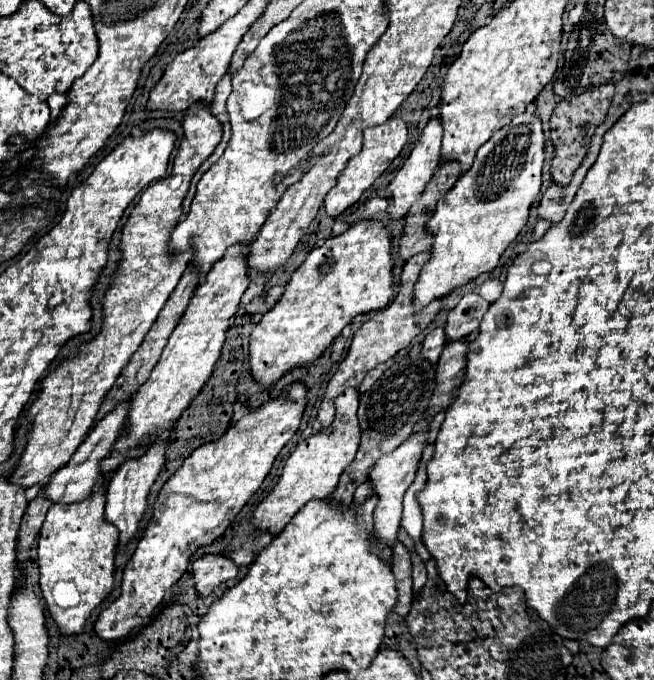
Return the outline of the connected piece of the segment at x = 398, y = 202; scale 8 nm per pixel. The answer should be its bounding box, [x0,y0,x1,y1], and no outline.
[388,117,442,219]

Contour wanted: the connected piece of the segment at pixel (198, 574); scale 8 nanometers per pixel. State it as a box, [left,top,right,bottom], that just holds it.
[192,555,238,595]

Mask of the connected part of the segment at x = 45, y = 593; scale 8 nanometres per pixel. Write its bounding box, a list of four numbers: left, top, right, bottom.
[40,485,118,637]

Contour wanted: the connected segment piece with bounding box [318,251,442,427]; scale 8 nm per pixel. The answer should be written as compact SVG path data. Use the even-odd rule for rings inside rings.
M424 251L420 255L414 255L412 259L406 261L404 265L404 271L402 271L402 279L400 279L400 291L398 295L388 303L388 307L376 311L376 315L362 323L362 327L354 333L354 339L350 343L350 349L348 349L348 355L344 357L344 361L338 365L338 371L334 373L334 377L330 379L328 387L326 387L326 393L324 393L324 399L322 399L322 405L320 405L320 411L318 411L318 419L322 423L322 427L328 427L334 419L334 399L338 395L342 395L348 387L358 387L364 379L364 375L368 373L368 369L376 367L378 363L384 363L388 361L390 357L394 357L400 349L408 347L412 343L412 339L422 333L430 321L436 317L436 313L442 309L442 299L434 299L434 303L428 303L428 307L422 307L420 311L416 311L416 305L412 303L412 291L414 291L414 283L420 275L420 269L422 265L430 259L430 251Z

